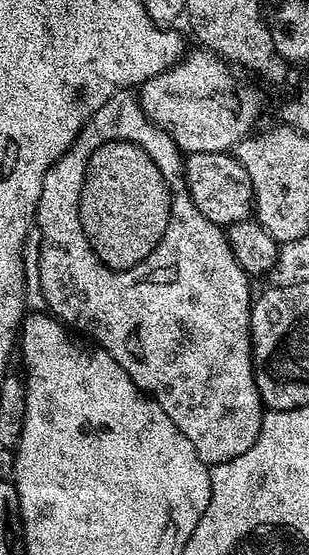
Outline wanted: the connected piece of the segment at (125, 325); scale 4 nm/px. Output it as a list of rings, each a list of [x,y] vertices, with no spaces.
[[[132,89],[121,90],[115,96],[111,96],[111,100],[107,100],[107,104],[103,104],[103,108],[99,108],[99,112],[95,112],[86,120],[85,127],[81,129],[69,151],[55,165],[50,166],[48,172],[43,176],[43,192],[39,192],[39,204],[37,205],[37,217],[35,219],[35,225],[41,233],[39,284],[41,285],[43,300],[48,313],[64,323],[66,327],[72,328],[74,331],[82,330],[86,334],[86,336],[84,335],[86,339],[92,340],[112,356],[115,364],[119,364],[119,368],[123,368],[123,372],[127,372],[127,376],[131,376],[131,380],[136,384],[137,389],[155,399],[163,408],[163,412],[167,412],[167,416],[171,416],[171,424],[175,424],[175,428],[179,428],[179,432],[183,432],[183,436],[187,436],[187,440],[191,440],[191,444],[195,444],[199,460],[203,460],[206,466],[212,468],[223,464],[227,460],[235,460],[235,456],[243,456],[243,452],[247,452],[247,448],[251,448],[251,444],[255,444],[255,440],[261,431],[263,417],[263,403],[253,379],[253,337],[249,331],[249,321],[253,312],[255,294],[254,291],[249,291],[250,275],[246,274],[243,267],[235,260],[235,256],[229,247],[228,233],[211,220],[207,220],[207,216],[203,216],[203,212],[199,212],[199,208],[195,208],[195,204],[188,196],[181,196],[181,198],[176,199],[175,216],[167,224],[167,232],[163,232],[163,240],[159,240],[155,252],[151,252],[151,256],[147,256],[147,260],[135,264],[135,268],[130,270],[113,270],[110,266],[101,263],[99,256],[95,256],[95,252],[83,232],[83,224],[79,220],[79,204],[81,203],[83,180],[85,179],[91,152],[95,152],[97,146],[102,146],[108,142],[130,142],[139,148],[143,148],[147,152],[147,156],[151,156],[151,160],[155,160],[159,172],[163,172],[166,176],[173,176],[173,174],[181,176],[185,173],[183,151],[175,144],[175,140],[166,130],[162,130],[160,126],[154,126],[150,122],[149,117],[143,112],[138,95]]]

